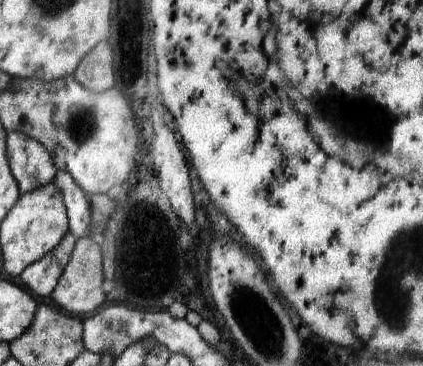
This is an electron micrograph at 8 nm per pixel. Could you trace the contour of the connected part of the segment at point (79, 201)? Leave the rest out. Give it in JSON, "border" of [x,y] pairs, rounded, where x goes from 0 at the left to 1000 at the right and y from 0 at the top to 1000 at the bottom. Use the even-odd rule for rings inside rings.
{"border":[[[135,459],[125,497],[144,519],[156,566],[163,631],[180,650],[210,648],[215,609],[215,557],[203,527],[177,500],[177,492],[149,464]]]}

